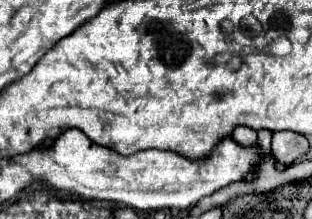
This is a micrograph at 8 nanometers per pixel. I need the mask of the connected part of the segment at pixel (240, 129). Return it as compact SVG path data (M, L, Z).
M236 126L236 130L232 132L232 138L242 146L250 146L250 144L256 144L256 130L248 126Z

